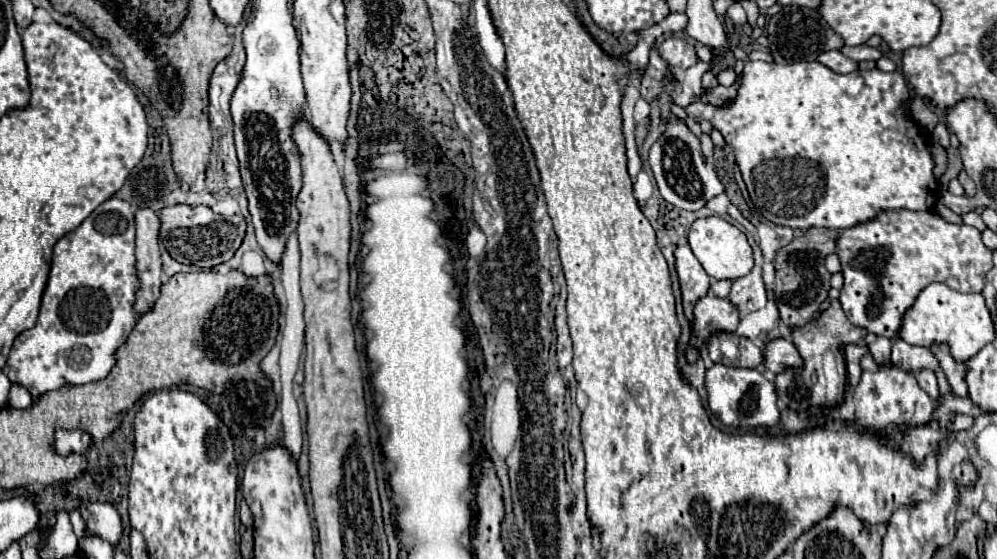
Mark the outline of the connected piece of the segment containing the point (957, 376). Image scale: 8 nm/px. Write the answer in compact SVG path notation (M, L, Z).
M942 344L934 346L932 352L934 352L934 356L940 360L944 372L946 372L946 378L948 378L950 386L954 388L954 392L956 392L958 396L966 396L966 382L964 382L964 372L966 372L966 368L964 368L964 364L962 364L962 362L956 362L956 360L950 356L950 352L946 352L946 348L942 348Z

